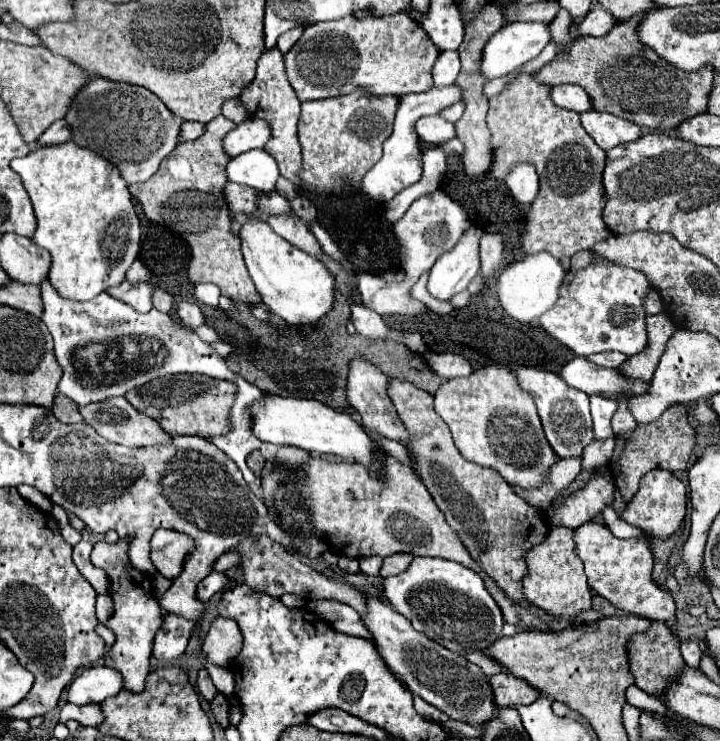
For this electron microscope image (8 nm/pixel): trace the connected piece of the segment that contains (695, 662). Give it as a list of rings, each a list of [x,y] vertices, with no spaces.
[[[681,640],[681,646],[679,646],[679,650],[681,650],[681,656],[683,656],[683,660],[687,662],[687,664],[691,664],[691,666],[699,666],[699,658],[701,658],[701,648],[699,648],[699,644],[695,642],[695,640]]]

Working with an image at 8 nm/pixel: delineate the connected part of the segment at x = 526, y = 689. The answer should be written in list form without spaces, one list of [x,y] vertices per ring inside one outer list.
[[[501,672],[489,678],[493,690],[495,690],[495,702],[497,706],[507,706],[507,708],[517,708],[523,704],[533,704],[541,692],[529,686],[525,680],[515,678],[509,672]]]

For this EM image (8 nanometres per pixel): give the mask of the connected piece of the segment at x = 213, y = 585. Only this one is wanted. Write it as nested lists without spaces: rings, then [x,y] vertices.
[[[211,572],[207,578],[203,578],[197,584],[197,598],[201,602],[207,602],[215,592],[219,592],[227,584],[227,576],[221,572]]]

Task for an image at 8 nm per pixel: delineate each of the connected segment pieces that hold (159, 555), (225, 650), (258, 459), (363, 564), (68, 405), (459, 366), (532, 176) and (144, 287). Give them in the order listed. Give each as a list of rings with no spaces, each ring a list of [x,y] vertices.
[[[157,530],[151,538],[151,562],[159,574],[173,580],[183,566],[185,554],[193,550],[193,540],[175,530]]]
[[[217,616],[205,636],[203,652],[207,662],[227,668],[229,662],[241,652],[241,632],[237,624]]]
[[[255,450],[255,452],[251,452],[251,454],[247,456],[247,466],[249,466],[257,476],[261,474],[263,464],[265,464],[265,458],[261,456],[261,452],[259,452],[259,450]]]
[[[361,558],[359,560],[359,568],[363,574],[369,574],[369,576],[377,576],[379,574],[379,568],[381,568],[381,558]]]
[[[57,394],[57,396],[55,396],[55,404],[53,404],[51,412],[53,412],[53,416],[55,416],[59,422],[63,422],[63,424],[81,422],[77,404],[75,404],[75,402],[69,402],[69,398],[65,398],[63,394]]]
[[[425,350],[423,358],[427,366],[441,378],[457,378],[457,376],[467,376],[471,372],[471,364],[459,354],[451,354],[451,352],[437,354],[437,352]]]
[[[529,162],[515,164],[505,176],[505,184],[519,204],[531,204],[539,194],[539,176],[535,166]]]
[[[123,282],[117,288],[109,288],[107,290],[113,298],[129,304],[131,308],[135,308],[137,312],[149,312],[151,306],[151,294],[153,294],[153,286],[147,282],[141,284],[133,284],[133,282]]]

